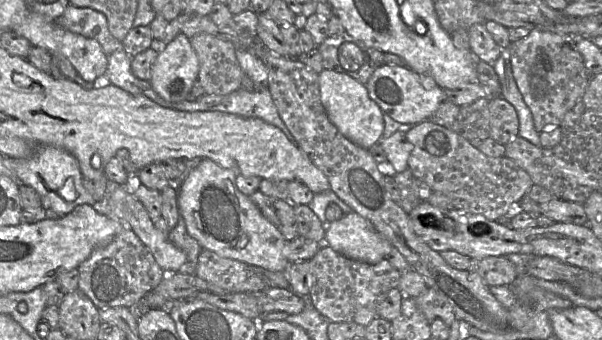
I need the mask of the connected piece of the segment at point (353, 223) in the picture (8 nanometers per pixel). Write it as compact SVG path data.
M353 211L330 223L323 245L352 260L368 264L377 264L385 259L393 246L368 220Z

